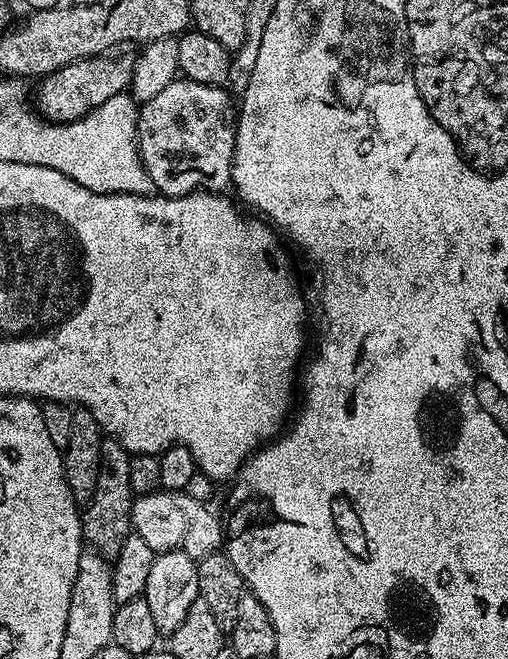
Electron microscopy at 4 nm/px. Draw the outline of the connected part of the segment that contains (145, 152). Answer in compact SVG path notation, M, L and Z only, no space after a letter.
M177 78L142 104L140 120L136 123L136 141L140 144L144 168L157 193L165 196L189 196L191 192L202 191L223 193L231 185L238 115L237 105L234 100L232 104L231 98L229 89L219 84Z

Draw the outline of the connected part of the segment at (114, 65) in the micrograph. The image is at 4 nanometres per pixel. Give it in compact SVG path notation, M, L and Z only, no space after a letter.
M116 55L87 56L43 77L39 81L40 89L34 92L35 111L53 124L66 124L70 120L79 120L81 116L88 115L98 106L102 106L102 102L125 91L132 81L134 60L131 55Z

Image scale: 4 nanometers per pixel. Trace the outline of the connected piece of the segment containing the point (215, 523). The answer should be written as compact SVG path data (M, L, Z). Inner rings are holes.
M155 490L137 495L132 501L132 530L145 540L153 554L161 552L185 552L191 560L199 562L211 552L221 551L226 540L222 520L215 516L206 505L187 491L166 492Z

